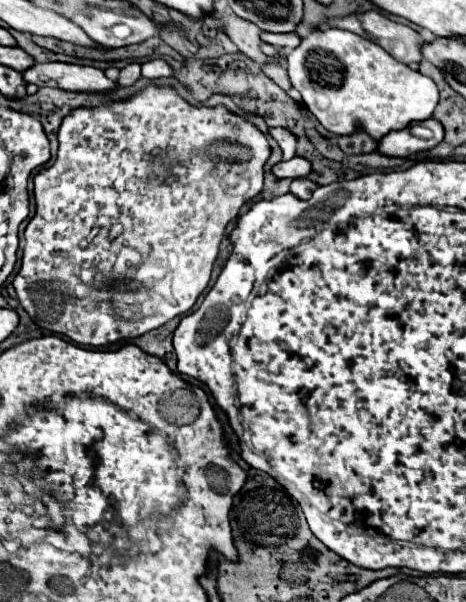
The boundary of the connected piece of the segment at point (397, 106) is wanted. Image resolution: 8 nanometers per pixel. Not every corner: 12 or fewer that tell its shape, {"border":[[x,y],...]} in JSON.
{"border":[[342,28],[288,54],[304,106],[380,140],[430,118],[432,78]]}

